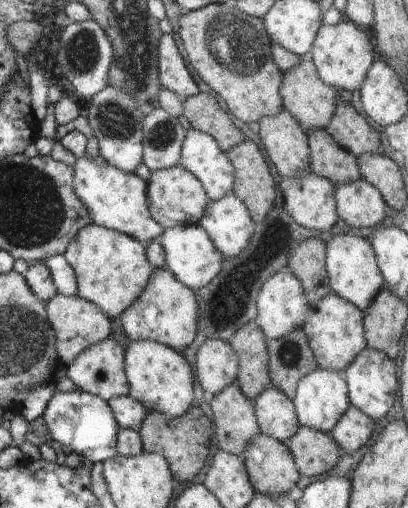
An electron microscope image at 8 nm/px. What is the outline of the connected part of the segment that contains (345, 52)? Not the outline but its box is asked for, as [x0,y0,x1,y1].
[310,18,374,91]

